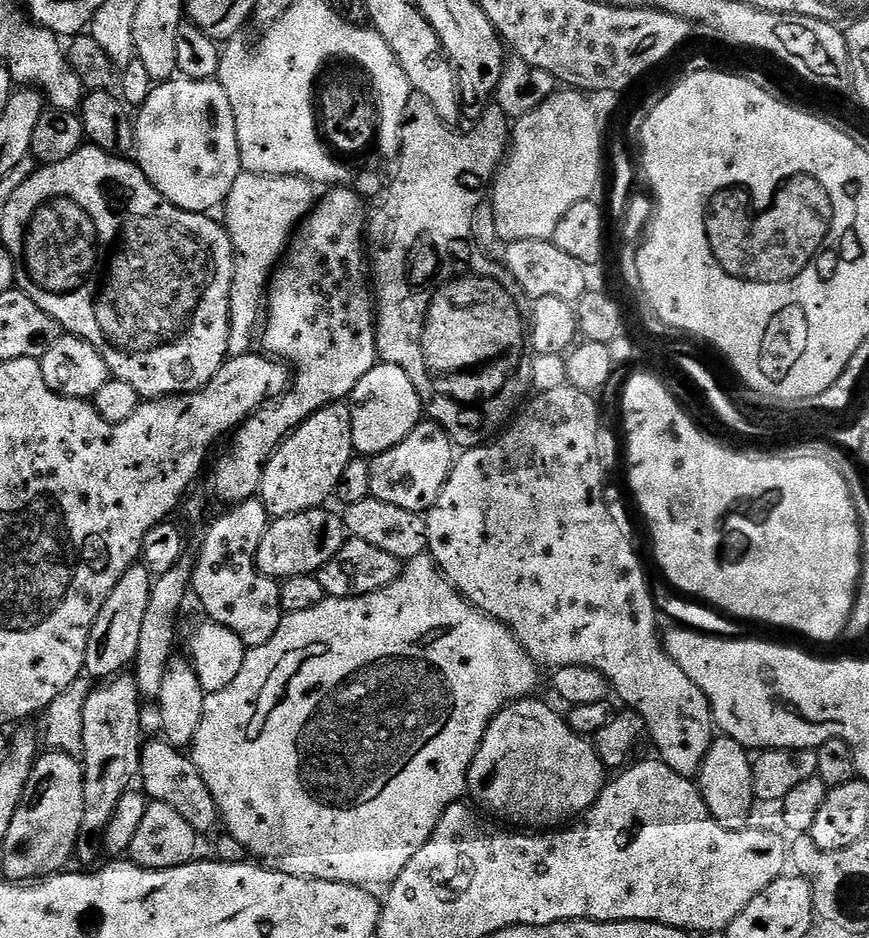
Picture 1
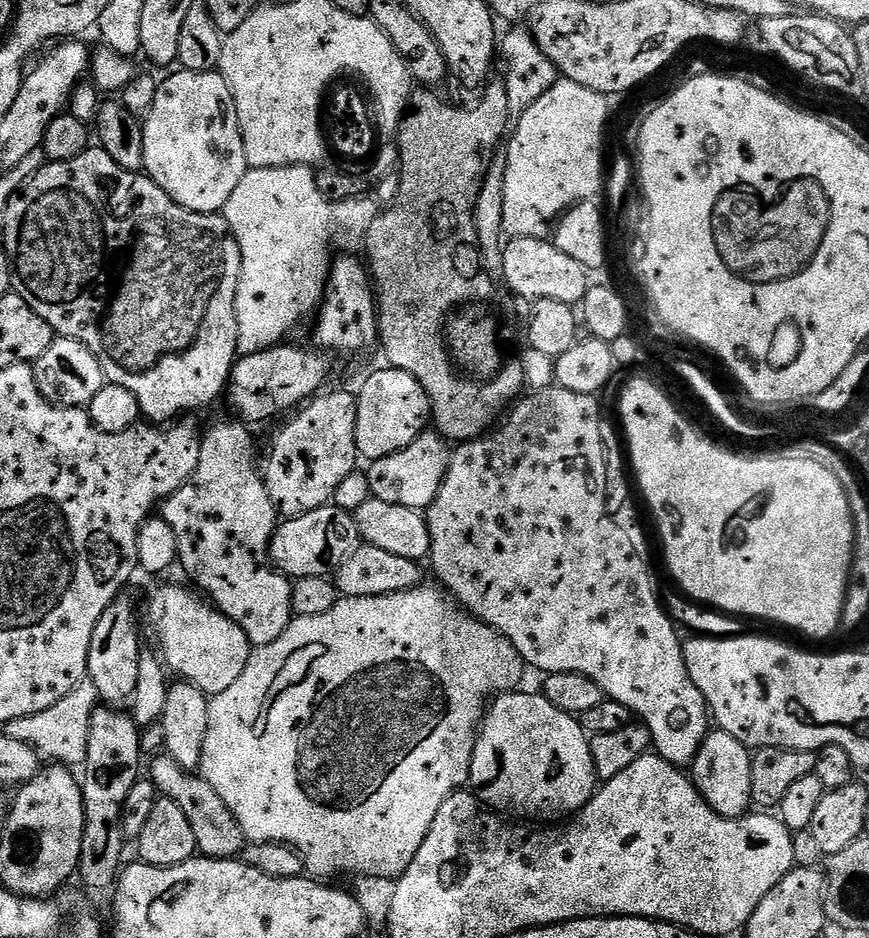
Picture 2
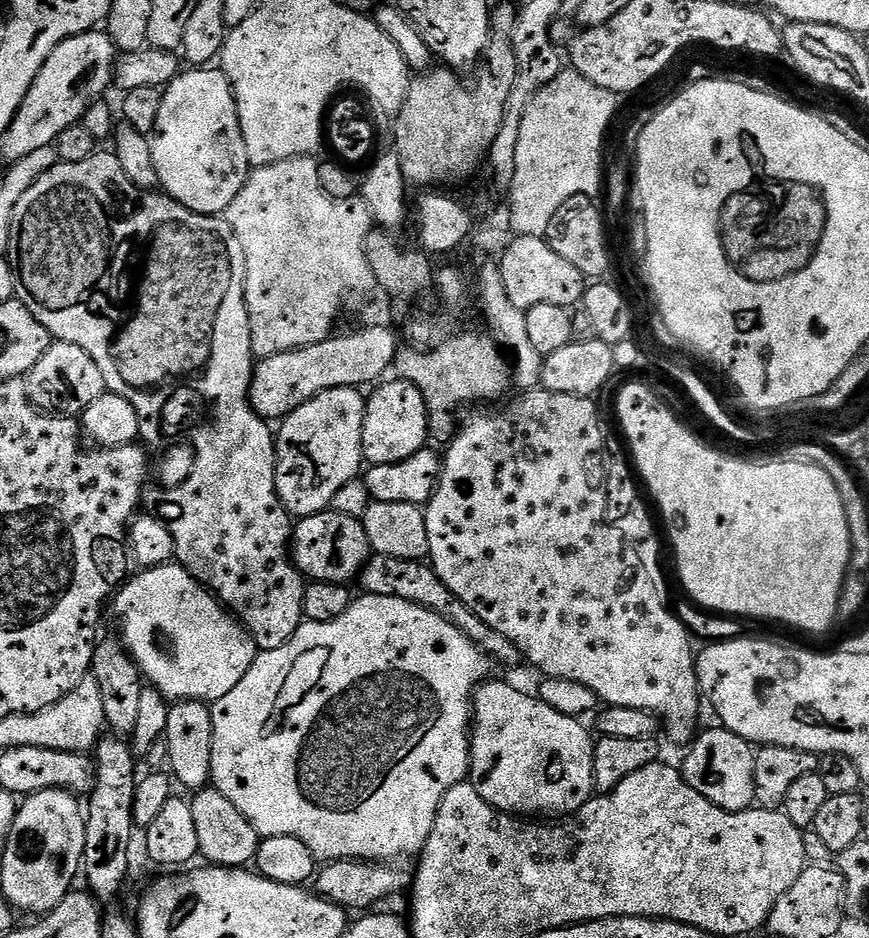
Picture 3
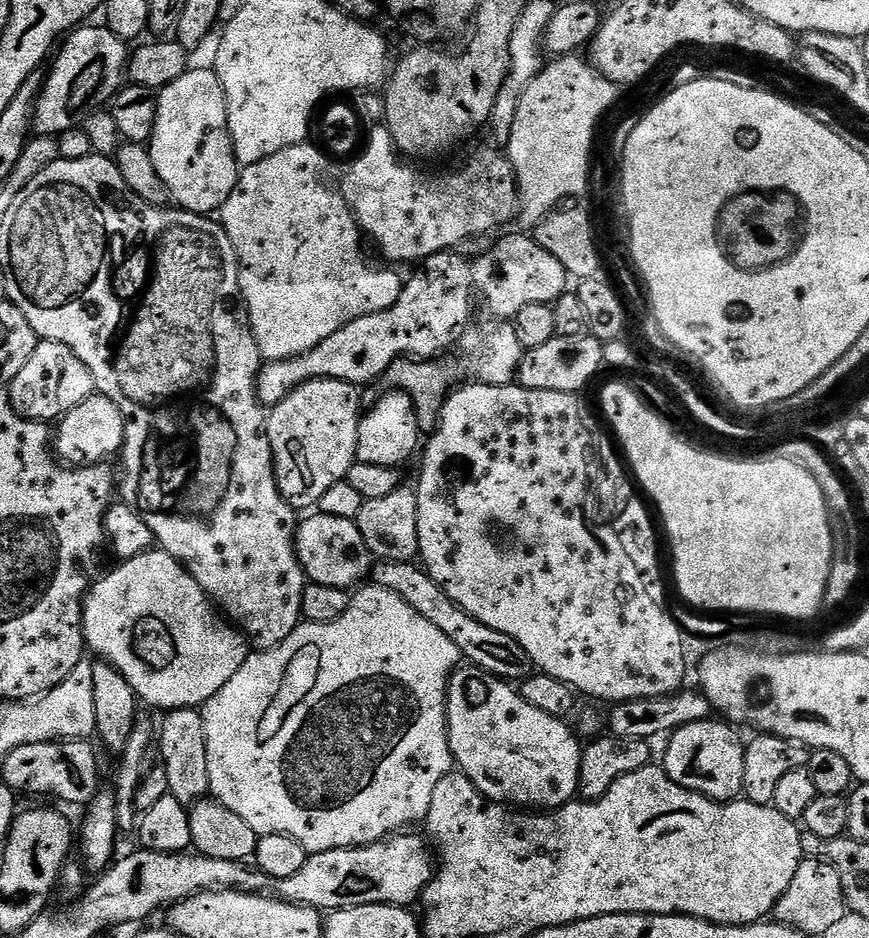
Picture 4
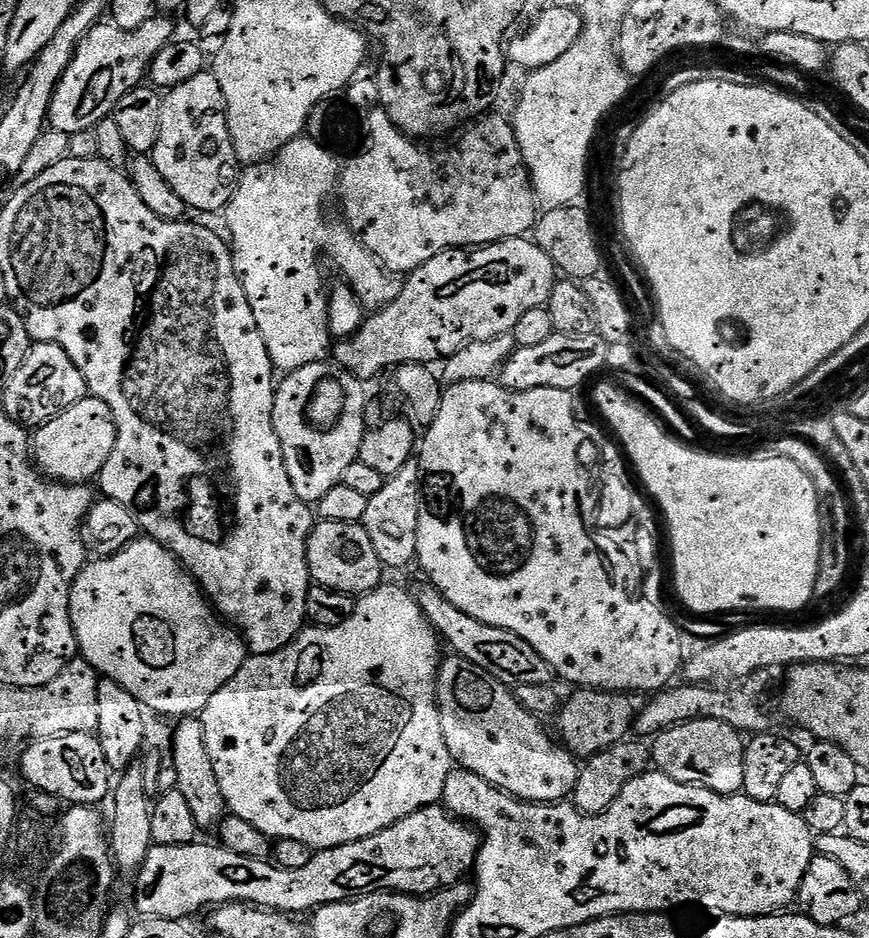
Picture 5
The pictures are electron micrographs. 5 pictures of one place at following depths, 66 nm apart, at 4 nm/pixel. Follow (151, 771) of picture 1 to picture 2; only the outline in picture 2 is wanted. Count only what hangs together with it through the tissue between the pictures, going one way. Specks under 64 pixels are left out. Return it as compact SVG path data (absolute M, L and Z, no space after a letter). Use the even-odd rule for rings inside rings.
M160 754L152 764L150 779L163 799L178 802L182 814L190 818L199 855L210 856L213 860L226 860L241 855L246 845L242 826L238 826L238 818L230 814L230 806L218 798L218 790L214 790L214 786L210 786L203 775L184 769L167 754Z

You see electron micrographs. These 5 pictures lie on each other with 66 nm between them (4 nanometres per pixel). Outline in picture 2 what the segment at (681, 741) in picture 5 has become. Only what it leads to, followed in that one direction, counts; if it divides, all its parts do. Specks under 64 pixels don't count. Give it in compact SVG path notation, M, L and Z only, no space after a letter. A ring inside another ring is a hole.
M719 730L709 731L708 737L702 742L690 765L690 779L700 791L700 797L719 816L737 820L753 807L750 790L752 758L753 753L745 744L738 742L738 738Z

